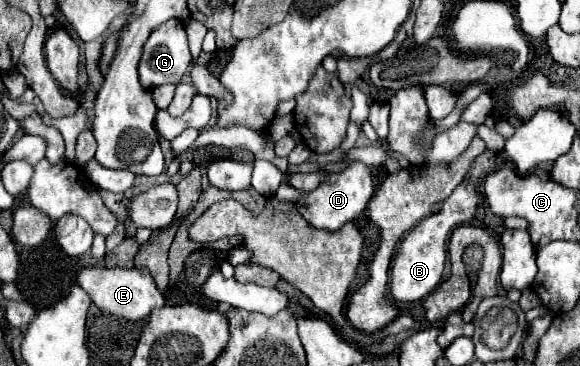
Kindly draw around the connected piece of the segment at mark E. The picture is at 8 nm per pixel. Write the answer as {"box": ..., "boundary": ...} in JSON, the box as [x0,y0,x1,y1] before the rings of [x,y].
{"box":[77,266,165,322],"boundary":[[[89,266],[77,274],[79,286],[91,296],[93,304],[111,316],[125,318],[129,322],[139,322],[151,314],[153,308],[165,306],[165,298],[151,280],[147,270],[123,270],[123,268],[103,268],[103,266]]]}

